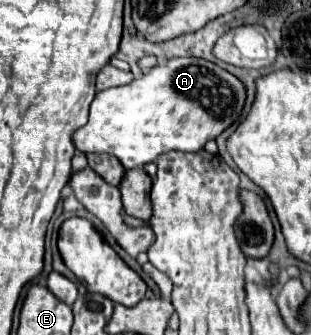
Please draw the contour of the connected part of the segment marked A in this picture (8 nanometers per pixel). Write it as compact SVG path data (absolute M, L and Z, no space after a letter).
M171 58L165 64L157 64L145 72L141 78L135 78L131 84L97 92L91 102L87 124L73 132L73 144L83 154L113 154L127 170L131 170L153 162L159 154L169 150L201 150L207 140L217 138L227 126L233 124L233 120L241 114L243 102L245 86L227 70L201 58Z

